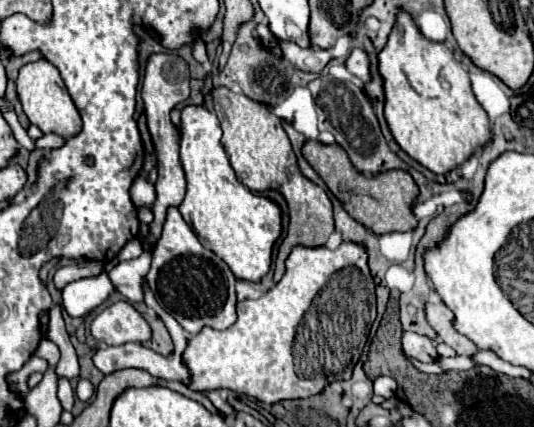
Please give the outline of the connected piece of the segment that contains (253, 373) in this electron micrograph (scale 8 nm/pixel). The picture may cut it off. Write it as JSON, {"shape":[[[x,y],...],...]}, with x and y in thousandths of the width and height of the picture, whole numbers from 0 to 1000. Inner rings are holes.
{"shape":[[[639,567],[635,581],[627,585],[616,585],[612,576],[549,576],[545,595],[537,600],[534,609],[534,642],[530,651],[507,674],[500,679],[489,698],[481,703],[455,703],[444,712],[444,754],[425,768],[425,773],[399,773],[399,768],[380,768],[369,787],[358,787],[354,792],[354,806],[350,806],[350,820],[343,824],[343,843],[354,862],[354,876],[358,876],[358,895],[354,895],[354,909],[365,913],[365,918],[384,918],[384,913],[403,913],[403,909],[433,909],[433,913],[444,913],[444,918],[459,918],[489,941],[500,941],[500,946],[511,946],[511,941],[522,941],[522,937],[537,937],[537,932],[575,932],[575,927],[586,927],[586,923],[597,923],[616,895],[624,890],[650,890],[657,885],[657,862],[665,857],[665,848],[672,843],[676,824],[680,824],[680,810],[687,801],[687,778],[699,759],[699,745],[702,745],[702,660],[699,660],[699,646],[691,637],[691,623],[687,623],[687,581],[684,571],[676,567]],[[601,679],[612,684],[612,693],[601,689]],[[597,703],[605,717],[601,717],[601,735],[597,735],[597,749],[586,754],[586,815],[582,815],[582,829],[556,829],[556,834],[571,834],[575,848],[552,838],[552,824],[549,824],[549,810],[552,810],[552,796],[556,796],[556,768],[567,749],[567,740],[579,731],[582,712]]]}

